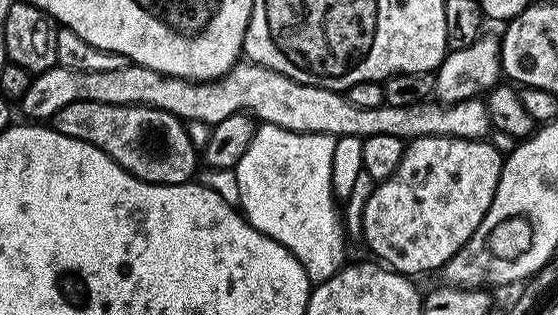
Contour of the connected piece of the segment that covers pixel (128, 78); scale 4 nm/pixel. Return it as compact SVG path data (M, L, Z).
M128 63L125 67L117 67L117 71L77 71L58 64L49 71L32 76L29 91L25 91L21 108L23 108L24 115L27 116L24 118L35 123L43 123L48 119L54 119L57 111L61 111L61 107L69 107L69 103L77 103L78 101L109 103L110 105L148 105L154 109L169 111L174 117L178 117L187 123L204 121L204 126L207 127L216 125L221 119L229 119L229 115L249 113L264 125L285 127L289 131L297 131L298 133L329 135L336 139L341 137L364 138L369 135L397 135L404 139L460 137L470 141L481 141L492 132L487 103L483 99L459 101L455 105L424 103L413 107L389 107L385 104L381 107L353 107L353 103L349 103L349 99L342 92L317 87L316 85L297 83L277 71L250 63L236 63L224 77L218 77L216 81L200 82L186 81L180 77L167 77L165 74L153 71L149 67L134 63Z

